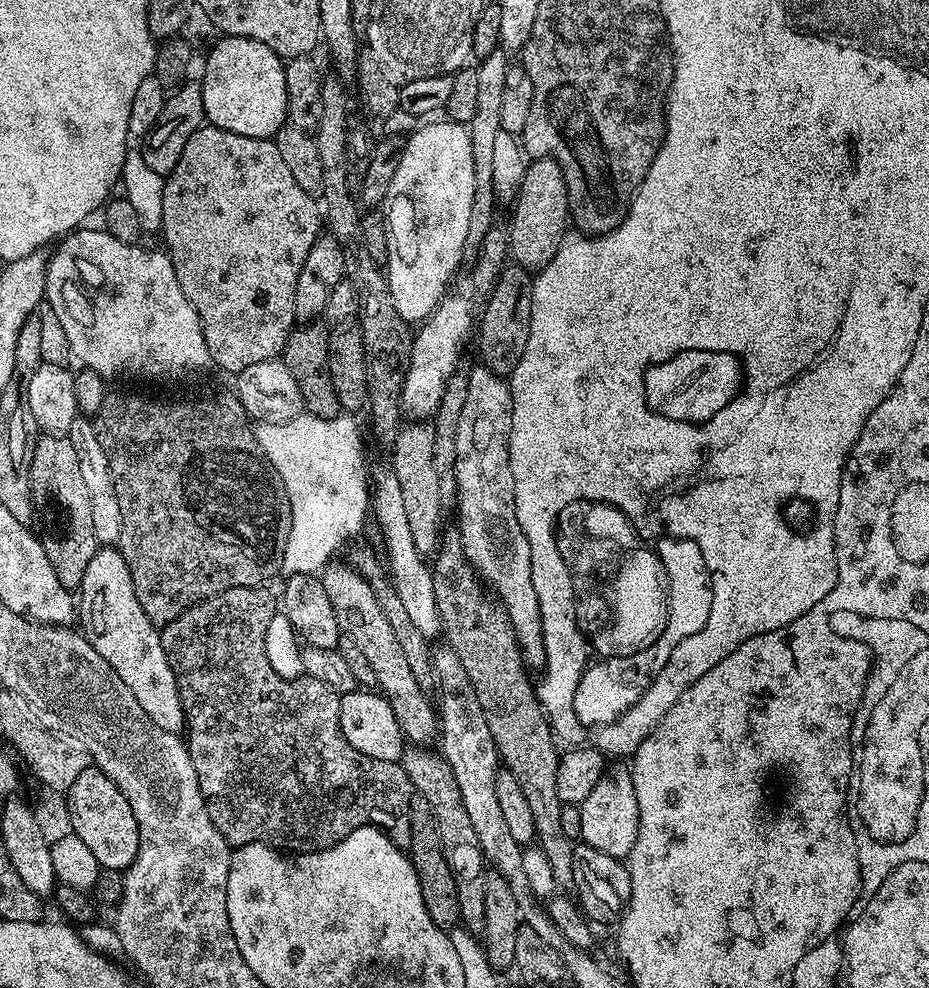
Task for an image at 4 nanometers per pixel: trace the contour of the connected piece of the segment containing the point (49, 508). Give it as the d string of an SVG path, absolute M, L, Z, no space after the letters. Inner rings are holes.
M37 435L30 462L30 490L33 505L39 509L38 524L40 520L41 526L44 527L44 532L41 531L39 537L40 545L46 550L46 558L50 558L50 566L54 566L54 574L58 574L58 582L62 582L64 588L79 589L82 574L86 574L86 566L90 566L90 558L94 558L98 541L94 534L94 518L90 511L90 493L87 492L86 482L82 479L78 453L74 451L74 446L70 446L67 435Z

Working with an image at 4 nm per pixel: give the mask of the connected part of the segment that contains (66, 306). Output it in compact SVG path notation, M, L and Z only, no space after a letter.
M89 226L81 227L79 230L69 231L68 235L63 237L55 245L56 253L51 253L48 256L48 269L46 270L46 286L44 287L44 300L50 307L54 310L54 314L58 314L58 322L62 322L62 327L66 330L66 342L70 342L70 350L72 351L72 356L75 359L80 359L79 362L83 367L89 368L90 370L94 370L98 373L98 375L111 378L111 376L137 376L140 380L176 380L179 376L184 376L187 372L200 372L204 367L209 367L212 364L212 355L210 354L210 350L206 346L206 338L202 334L202 326L200 325L200 319L198 318L198 314L194 310L194 306L190 306L190 298L186 298L186 294L182 294L182 286L178 286L178 278L174 274L174 266L172 265L172 259L168 257L167 251L160 250L160 252L151 252L148 248L142 248L139 243L137 244L127 244L126 242L120 242L118 239L111 236L111 234L105 230L101 230L99 227L96 228L88 228Z

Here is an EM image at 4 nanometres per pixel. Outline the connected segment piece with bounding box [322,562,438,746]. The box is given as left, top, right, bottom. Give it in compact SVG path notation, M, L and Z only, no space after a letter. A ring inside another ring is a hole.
M329 563L322 573L322 579L326 586L326 598L330 598L330 606L334 610L334 618L338 618L341 633L350 637L354 646L362 650L366 662L370 662L376 679L375 687L390 702L390 710L394 710L394 718L398 718L405 741L416 746L431 745L431 740L433 743L438 736L438 712L433 701L419 688L394 629L383 614L379 598L368 580L356 568L336 563Z

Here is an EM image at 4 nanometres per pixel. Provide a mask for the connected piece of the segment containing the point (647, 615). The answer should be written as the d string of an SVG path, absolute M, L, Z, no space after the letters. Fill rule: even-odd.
M626 548L628 562L620 562L622 550L614 554L614 558L608 564L626 564L620 566L620 576L616 590L610 590L610 586L600 586L600 600L604 600L604 624L600 624L596 634L596 644L606 654L606 664L618 662L618 652L632 652L642 648L640 644L652 644L654 638L658 640L658 634L662 634L662 622L664 622L664 602L666 602L666 584L662 570L644 548Z

